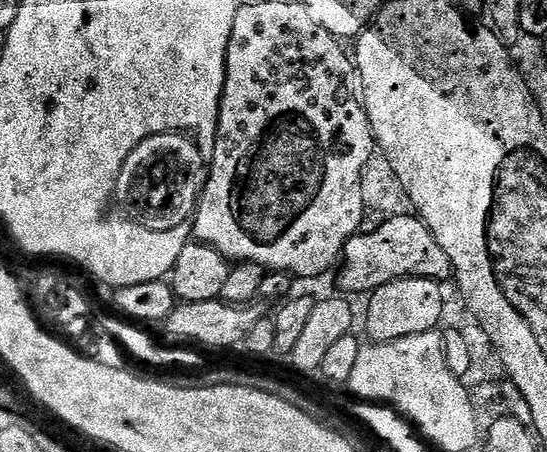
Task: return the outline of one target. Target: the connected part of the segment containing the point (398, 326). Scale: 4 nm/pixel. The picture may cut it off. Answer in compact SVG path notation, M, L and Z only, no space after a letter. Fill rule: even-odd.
M403 277L378 287L367 298L368 314L364 325L373 342L406 339L410 335L433 332L443 319L441 282L425 277Z

